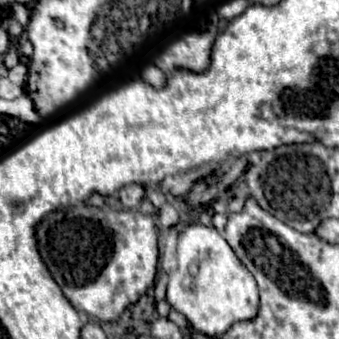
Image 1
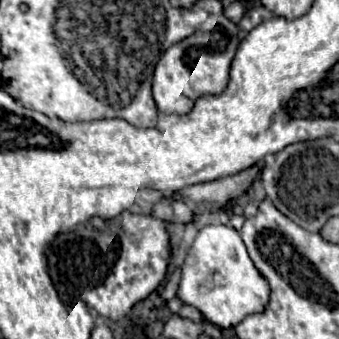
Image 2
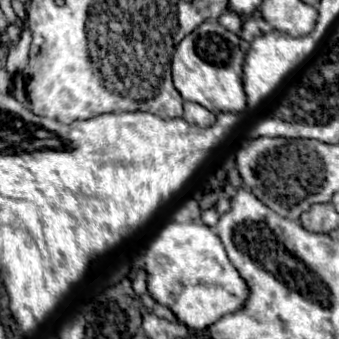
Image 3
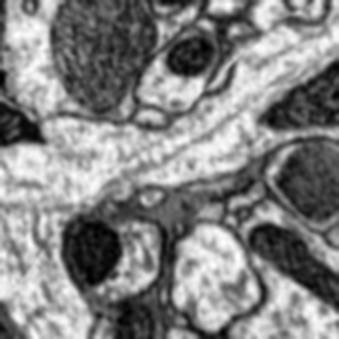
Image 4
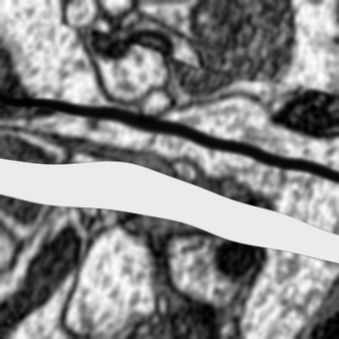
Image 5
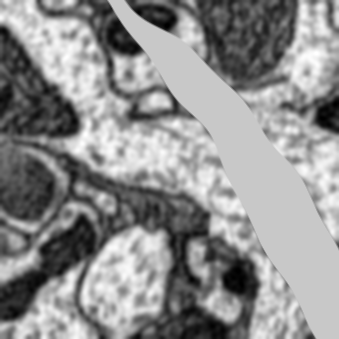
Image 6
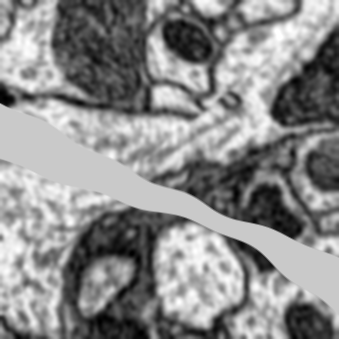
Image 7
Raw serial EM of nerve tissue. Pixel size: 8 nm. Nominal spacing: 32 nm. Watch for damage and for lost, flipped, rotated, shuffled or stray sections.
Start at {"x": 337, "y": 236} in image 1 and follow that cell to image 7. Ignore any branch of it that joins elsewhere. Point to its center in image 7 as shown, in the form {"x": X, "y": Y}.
{"x": 338, "y": 220}

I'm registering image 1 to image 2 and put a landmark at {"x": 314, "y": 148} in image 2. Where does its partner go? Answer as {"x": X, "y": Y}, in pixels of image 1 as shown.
{"x": 302, "y": 151}

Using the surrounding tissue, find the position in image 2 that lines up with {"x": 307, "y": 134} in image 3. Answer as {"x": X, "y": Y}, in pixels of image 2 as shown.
{"x": 324, "y": 130}

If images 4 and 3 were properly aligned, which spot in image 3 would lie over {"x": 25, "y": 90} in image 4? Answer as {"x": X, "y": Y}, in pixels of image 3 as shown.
{"x": 46, "y": 97}

